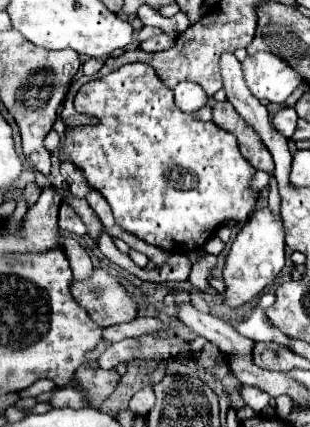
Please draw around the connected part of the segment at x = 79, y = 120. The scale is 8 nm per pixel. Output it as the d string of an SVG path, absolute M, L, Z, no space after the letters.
M63 105L61 119L63 119L63 123L65 123L65 125L69 125L69 127L75 127L75 125L93 126L98 123L98 119L79 115L79 113L77 113L73 107L69 107L69 105Z

